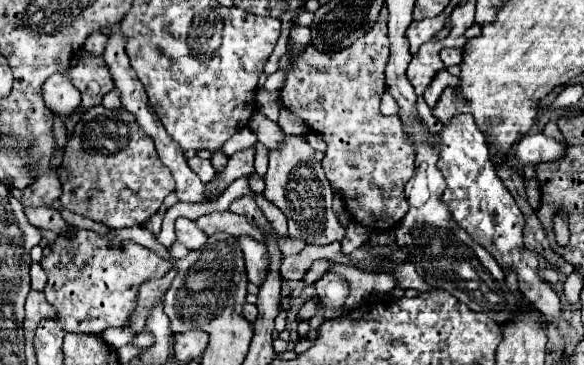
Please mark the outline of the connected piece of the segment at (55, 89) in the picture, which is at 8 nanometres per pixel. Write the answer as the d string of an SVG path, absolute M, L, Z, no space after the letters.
M67 74L49 76L43 84L41 96L45 106L61 118L69 118L81 104L81 92L77 92L77 88L69 82Z

